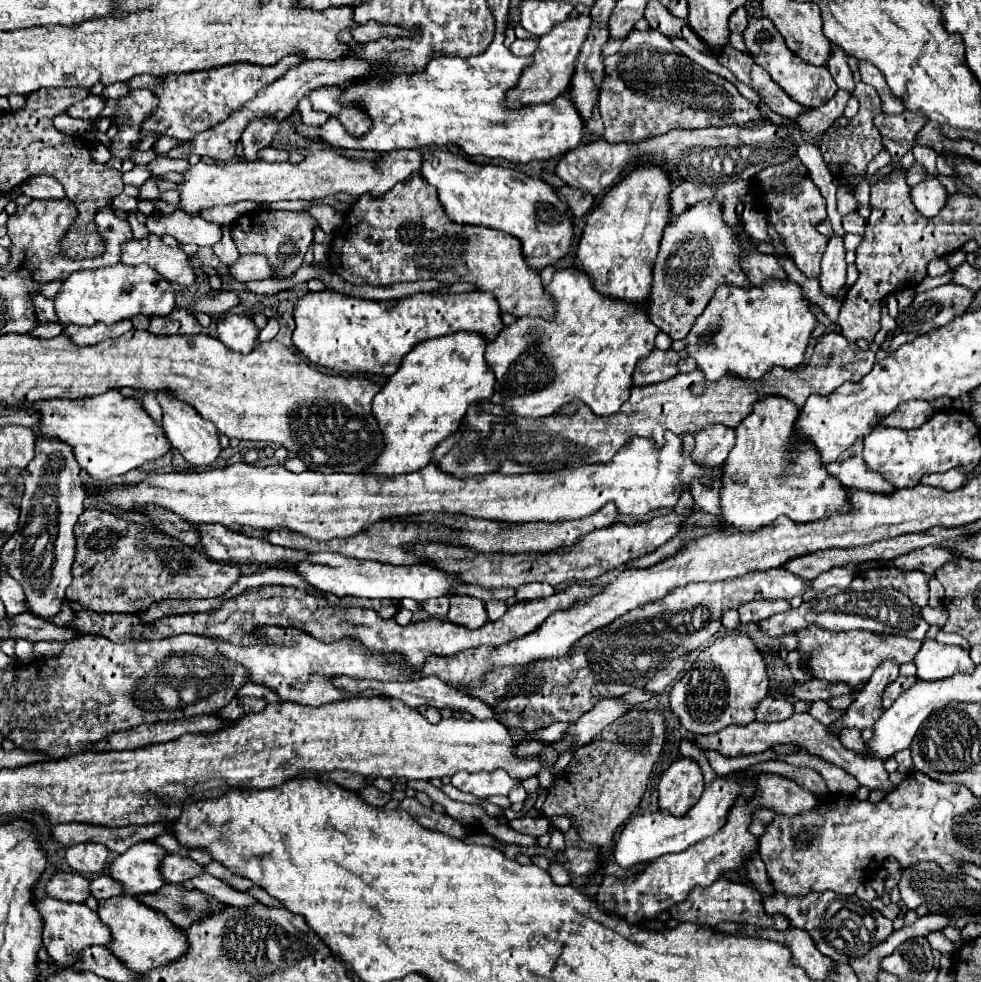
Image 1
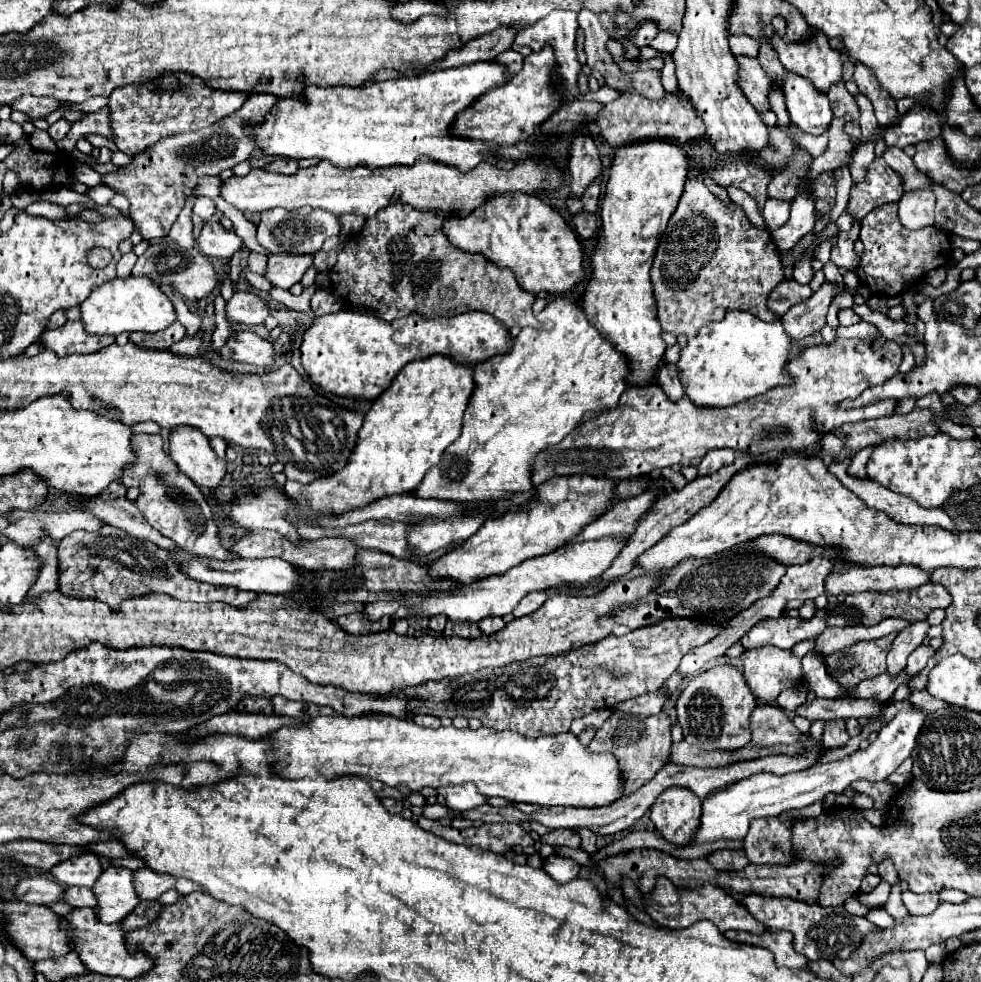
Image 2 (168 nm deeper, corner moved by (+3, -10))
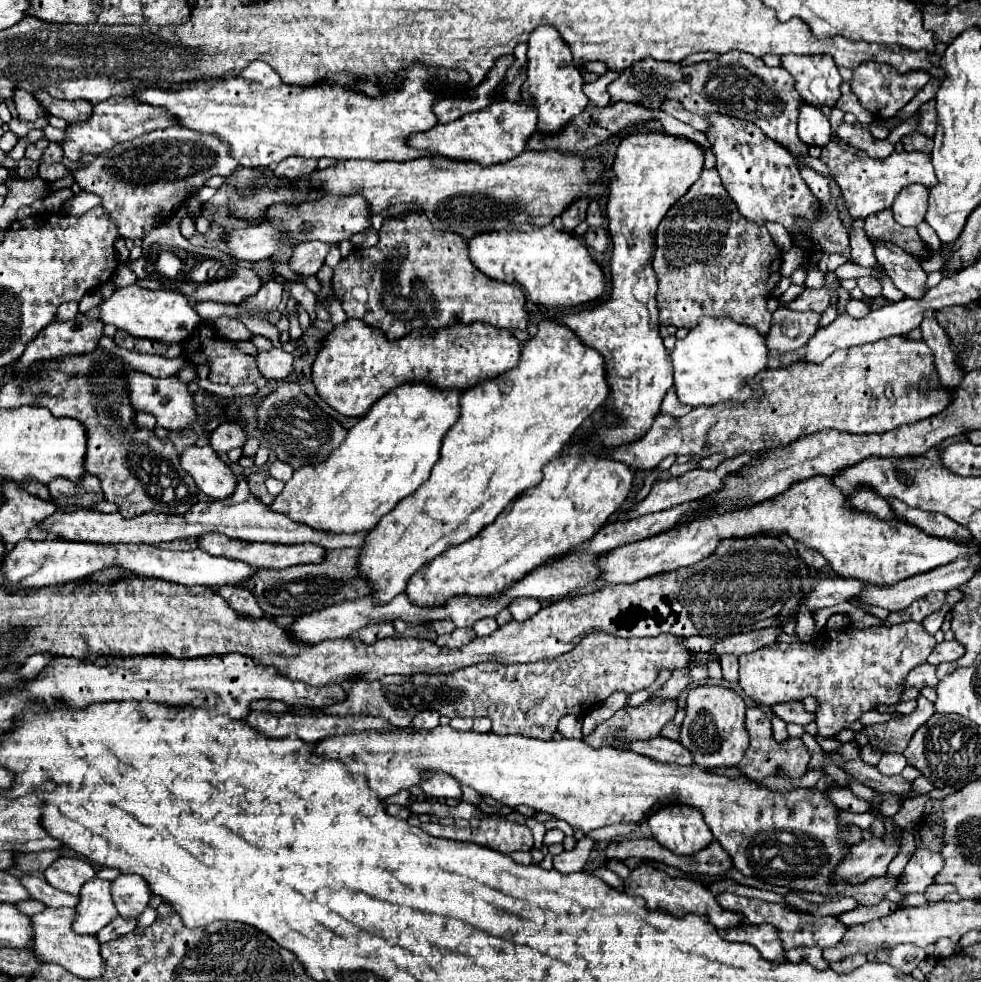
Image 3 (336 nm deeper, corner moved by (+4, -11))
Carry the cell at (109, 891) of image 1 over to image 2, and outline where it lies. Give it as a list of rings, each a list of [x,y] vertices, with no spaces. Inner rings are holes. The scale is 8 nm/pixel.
[[[68,887],[66,903],[70,903],[72,907],[96,907],[96,897],[86,887]]]

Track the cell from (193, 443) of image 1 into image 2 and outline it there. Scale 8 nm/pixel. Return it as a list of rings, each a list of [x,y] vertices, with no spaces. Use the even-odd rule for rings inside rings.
[[[194,427],[170,431],[170,457],[200,487],[214,489],[226,473],[226,461],[212,451],[208,437]]]

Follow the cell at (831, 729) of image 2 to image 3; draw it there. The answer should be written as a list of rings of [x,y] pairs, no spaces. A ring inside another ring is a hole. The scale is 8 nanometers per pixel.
[[[903,622],[903,624],[895,624],[895,626],[873,626],[873,628],[865,628],[865,630],[857,630],[857,628],[845,628],[845,630],[829,630],[829,628],[823,628],[811,642],[807,644],[801,644],[801,642],[791,642],[791,644],[771,644],[767,648],[759,648],[759,652],[751,652],[751,654],[745,654],[739,658],[739,686],[743,688],[743,692],[755,702],[755,704],[765,704],[765,706],[773,706],[773,704],[779,704],[779,702],[785,702],[785,700],[803,700],[807,696],[813,696],[817,700],[817,712],[815,712],[815,724],[819,728],[819,734],[825,736],[825,738],[831,738],[833,734],[837,734],[839,730],[843,730],[845,724],[849,722],[855,722],[863,710],[873,710],[875,706],[879,704],[885,704],[885,706],[893,706],[893,704],[899,704],[901,702],[901,694],[903,694],[903,686],[901,682],[905,680],[907,672],[911,672],[911,668],[917,668],[919,664],[923,664],[927,660],[927,656],[933,652],[935,648],[935,636],[929,634],[921,624],[917,622]]]

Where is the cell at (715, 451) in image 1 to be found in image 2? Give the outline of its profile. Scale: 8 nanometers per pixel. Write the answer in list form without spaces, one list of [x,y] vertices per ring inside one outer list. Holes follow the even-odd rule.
[[[716,449],[716,451],[708,451],[708,455],[704,455],[704,459],[698,465],[698,475],[712,475],[716,473],[720,467],[724,465],[732,465],[734,461],[734,451],[728,449]]]

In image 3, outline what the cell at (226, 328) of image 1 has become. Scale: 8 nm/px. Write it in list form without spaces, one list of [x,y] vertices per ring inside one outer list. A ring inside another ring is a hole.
[[[273,348],[269,352],[259,352],[257,366],[261,374],[269,380],[285,380],[293,374],[293,354],[283,348]]]

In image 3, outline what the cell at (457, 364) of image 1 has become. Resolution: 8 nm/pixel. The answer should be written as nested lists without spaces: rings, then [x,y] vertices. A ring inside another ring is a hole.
[[[401,384],[393,388],[347,432],[341,446],[335,448],[321,464],[297,468],[283,492],[271,502],[271,508],[321,532],[355,534],[373,530],[387,512],[391,512],[429,478],[431,468],[439,460],[439,448],[445,432],[459,418],[459,396],[459,390],[437,390],[427,384]]]

